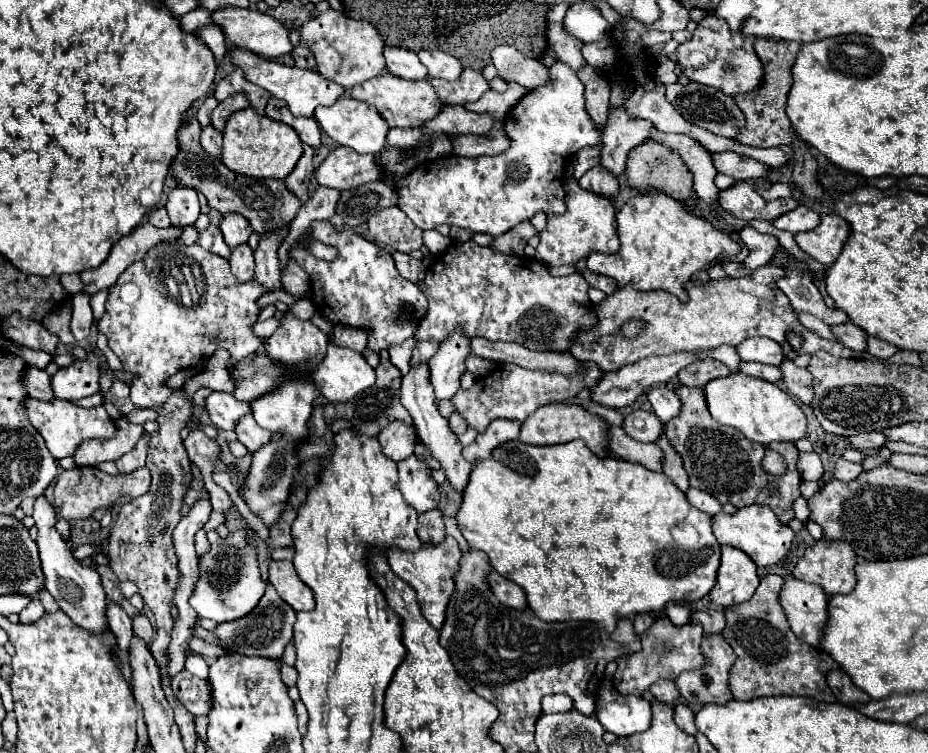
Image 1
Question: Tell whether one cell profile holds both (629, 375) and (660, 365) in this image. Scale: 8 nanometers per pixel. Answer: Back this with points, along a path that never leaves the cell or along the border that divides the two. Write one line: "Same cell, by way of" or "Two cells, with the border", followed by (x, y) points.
Same cell, by way of (644, 365)

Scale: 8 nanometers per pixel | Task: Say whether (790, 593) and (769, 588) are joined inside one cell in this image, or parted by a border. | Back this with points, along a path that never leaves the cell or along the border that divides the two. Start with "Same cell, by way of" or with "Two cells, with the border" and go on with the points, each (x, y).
Two cells, with the border (783, 577), (784, 582), (780, 591), (780, 603), (787, 617), (787, 622), (791, 626), (791, 630), (804, 643), (820, 647)

